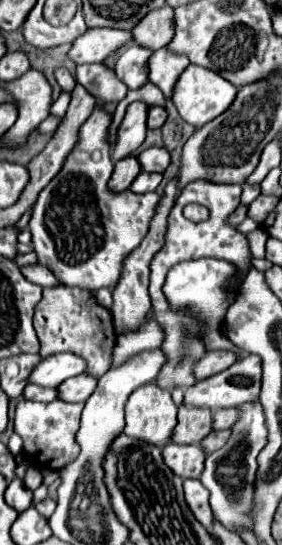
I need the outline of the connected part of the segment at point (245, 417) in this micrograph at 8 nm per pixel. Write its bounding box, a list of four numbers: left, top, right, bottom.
[200,401,266,529]

